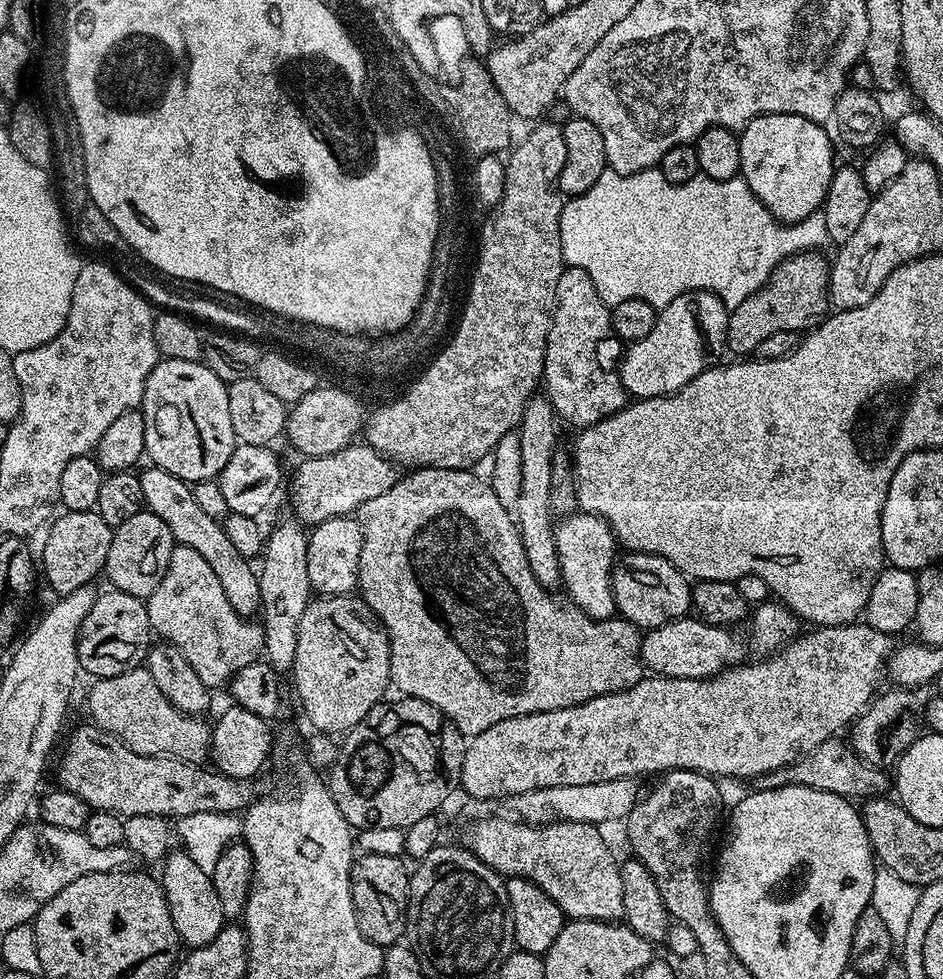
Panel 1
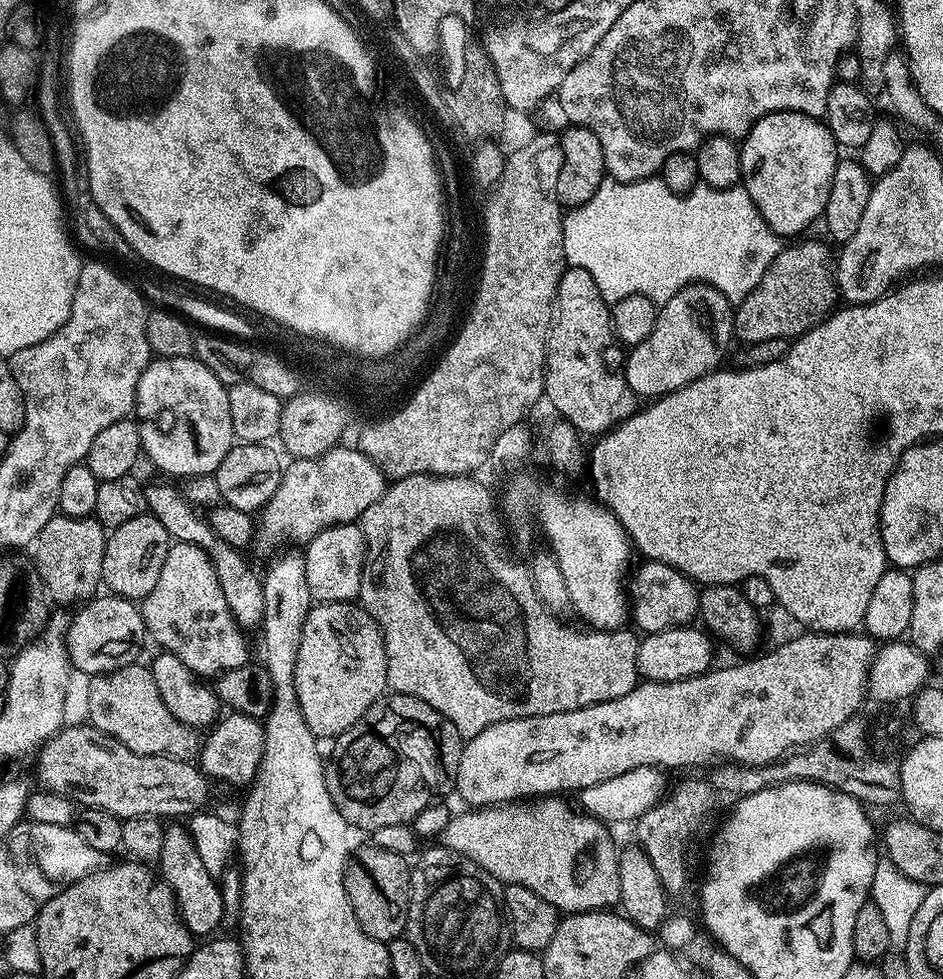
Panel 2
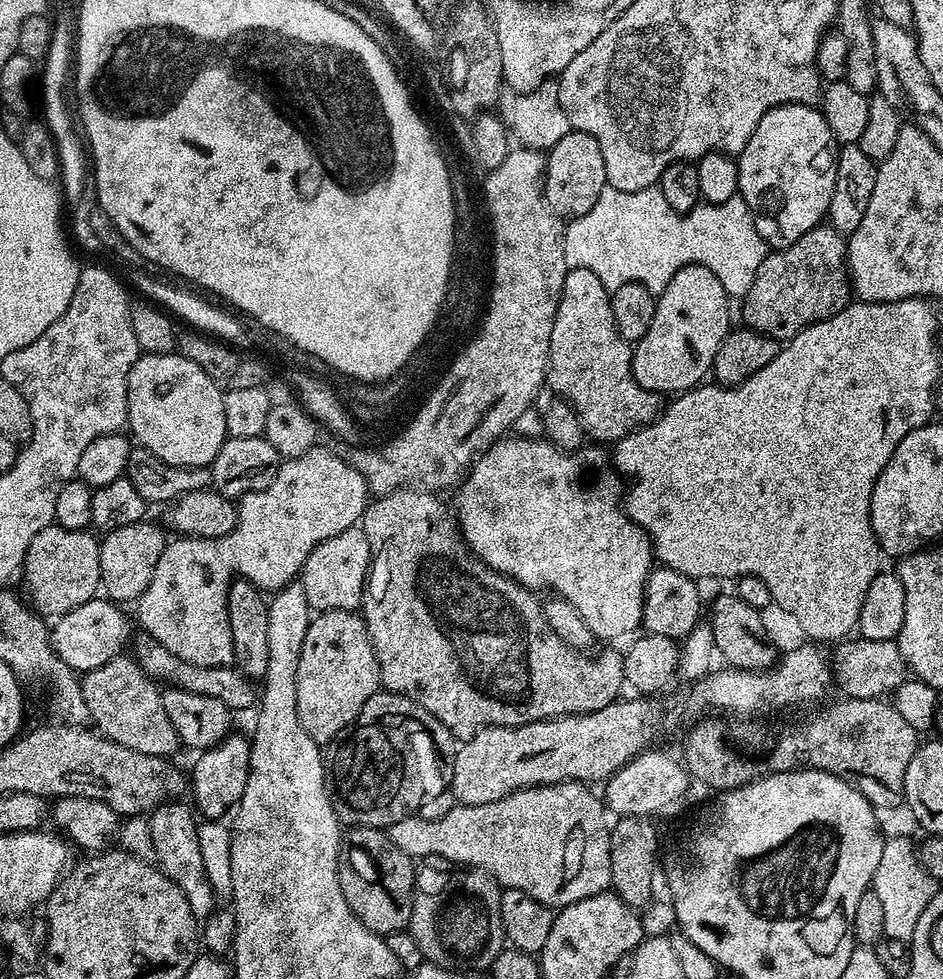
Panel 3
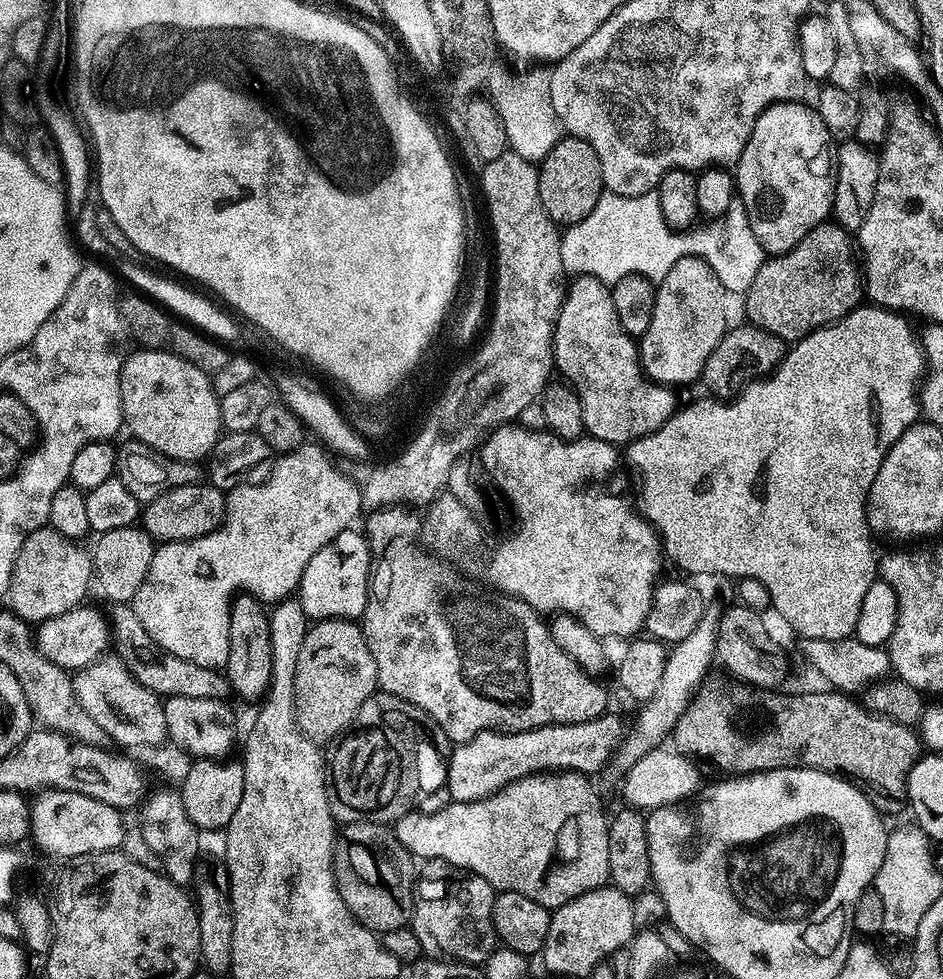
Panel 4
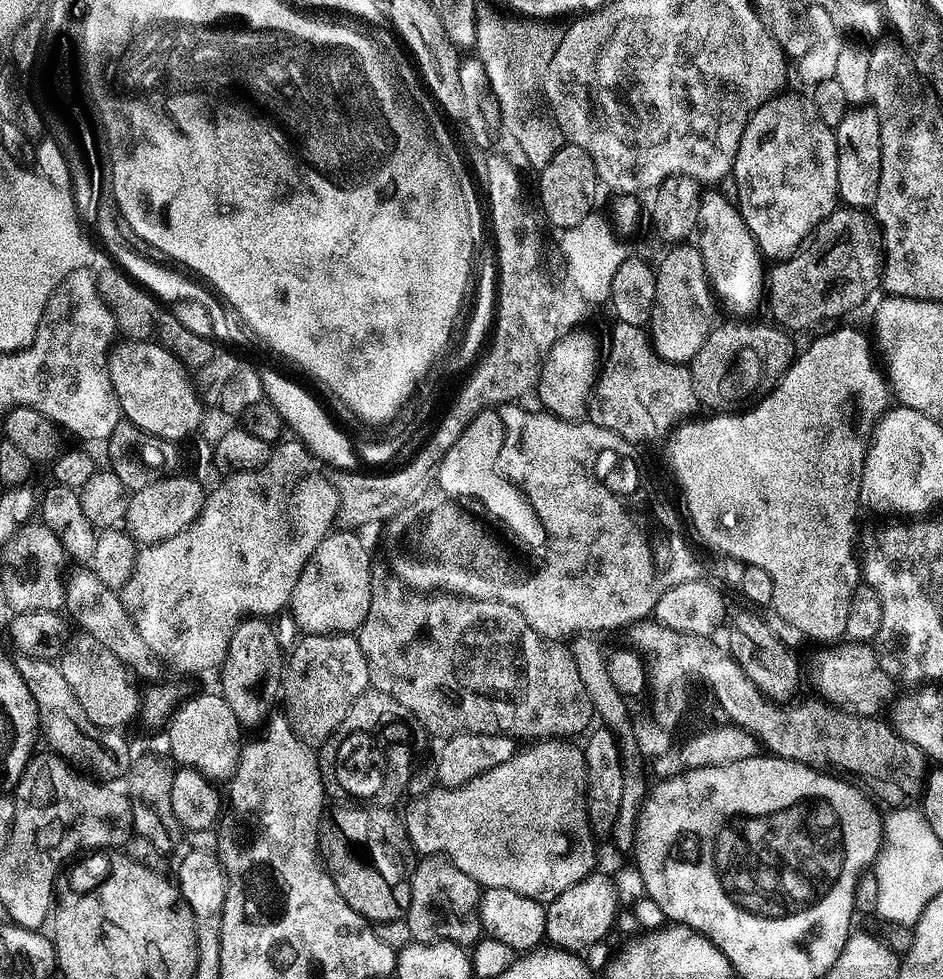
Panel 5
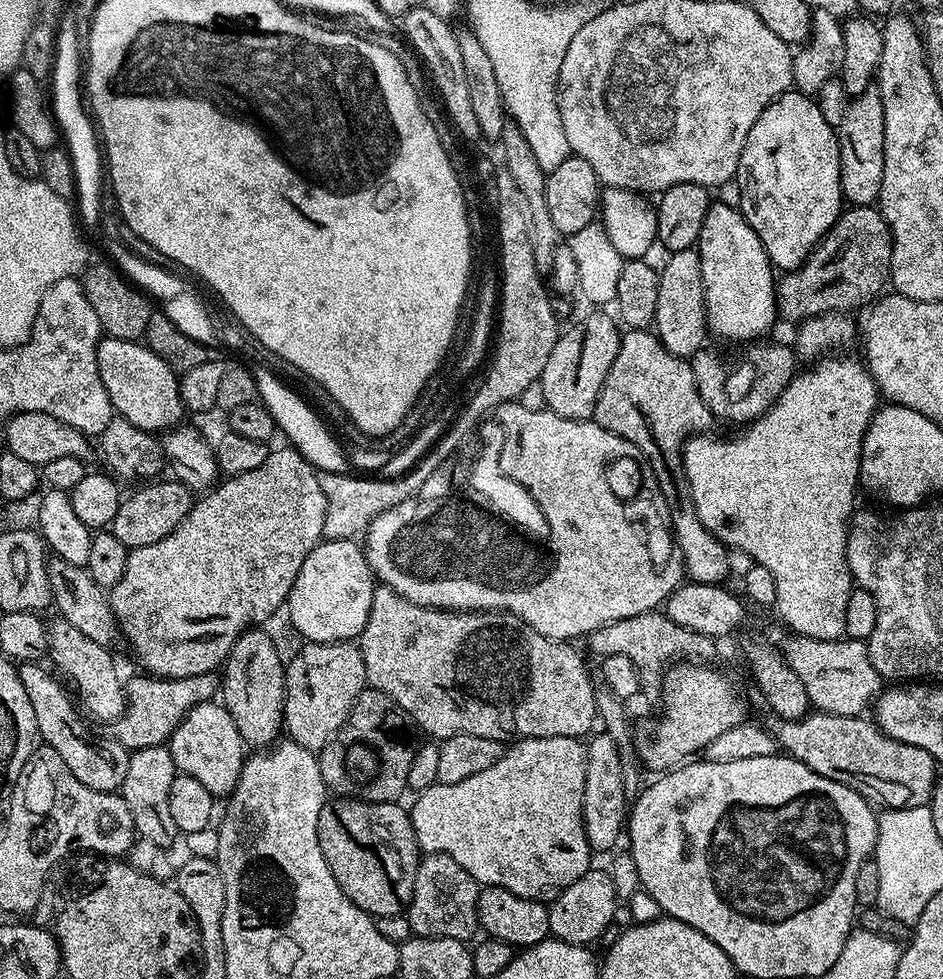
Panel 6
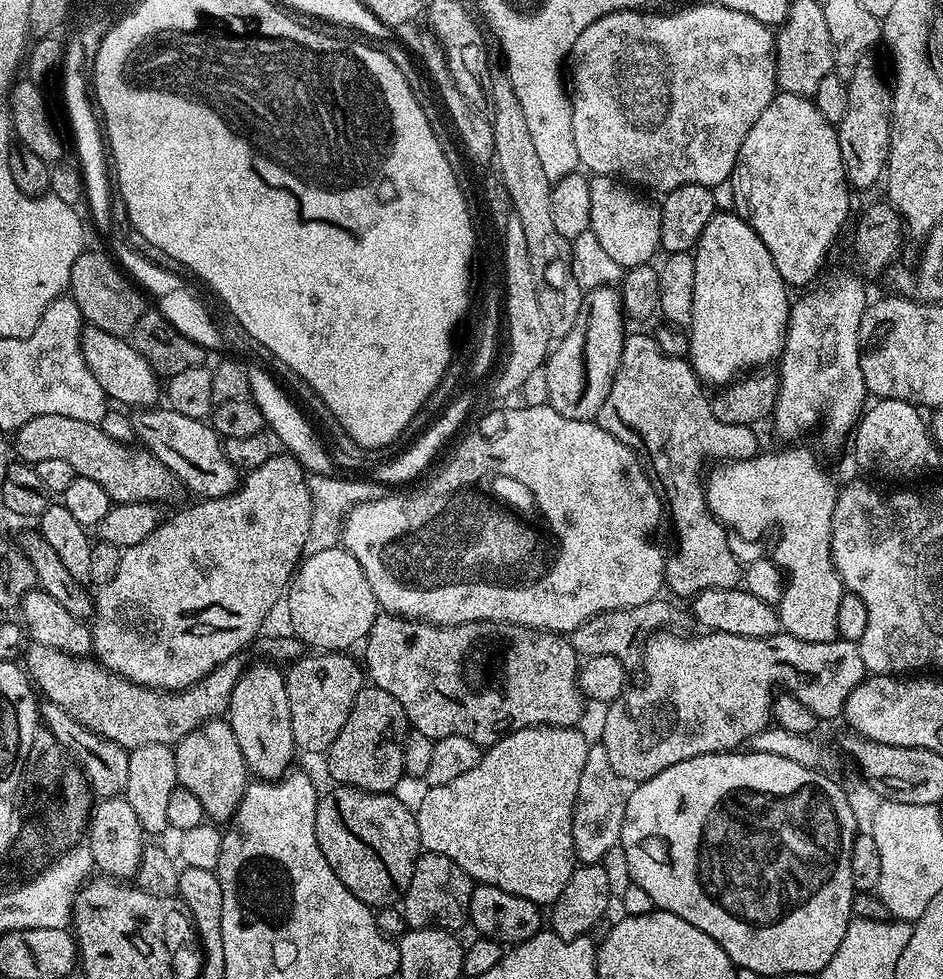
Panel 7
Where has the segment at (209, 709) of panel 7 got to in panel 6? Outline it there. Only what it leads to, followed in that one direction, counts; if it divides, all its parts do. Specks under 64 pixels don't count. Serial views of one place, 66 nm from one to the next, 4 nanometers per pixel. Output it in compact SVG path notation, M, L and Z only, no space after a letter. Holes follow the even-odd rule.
M213 673L198 674L190 678L170 680L151 674L136 676L126 684L127 707L120 719L111 725L111 735L115 736L123 748L135 750L150 746L164 746L171 740L174 730L191 708L207 704L217 695L218 680Z

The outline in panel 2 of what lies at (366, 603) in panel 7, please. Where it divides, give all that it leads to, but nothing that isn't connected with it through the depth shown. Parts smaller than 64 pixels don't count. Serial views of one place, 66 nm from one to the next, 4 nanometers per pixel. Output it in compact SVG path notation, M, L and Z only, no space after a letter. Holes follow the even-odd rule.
M359 523L336 524L319 532L302 552L306 566L306 583L310 585L313 601L325 604L355 601L360 595L365 551L364 532Z

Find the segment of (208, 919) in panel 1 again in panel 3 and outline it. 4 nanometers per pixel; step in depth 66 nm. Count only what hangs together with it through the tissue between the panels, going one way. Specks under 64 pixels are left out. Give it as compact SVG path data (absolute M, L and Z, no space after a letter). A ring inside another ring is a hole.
M165 802L152 809L148 816L150 838L154 838L156 864L160 871L183 890L190 903L191 912L197 919L204 920L209 913L215 911L214 892L206 878L206 859L200 849L197 817L187 803L180 803L184 802Z

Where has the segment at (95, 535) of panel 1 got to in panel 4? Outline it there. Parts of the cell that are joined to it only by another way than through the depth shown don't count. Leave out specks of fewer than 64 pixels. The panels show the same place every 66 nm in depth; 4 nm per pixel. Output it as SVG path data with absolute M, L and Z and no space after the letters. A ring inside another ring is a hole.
M45 526L34 530L22 542L22 550L18 550L18 558L14 562L14 570L10 574L10 586L8 587L7 607L15 616L27 620L29 625L38 626L44 620L55 616L61 616L71 608L81 607L85 603L84 595L88 592L88 584L93 583L94 573L92 570L92 558L87 547L81 545L56 531L51 526Z

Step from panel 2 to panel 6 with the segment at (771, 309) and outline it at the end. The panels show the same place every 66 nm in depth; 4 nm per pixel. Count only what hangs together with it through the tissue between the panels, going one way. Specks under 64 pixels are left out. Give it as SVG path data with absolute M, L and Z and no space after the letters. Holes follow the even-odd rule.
M845 207L834 226L830 226L828 233L804 259L804 263L785 271L781 275L784 277L776 280L776 311L779 319L803 322L812 316L824 316L827 312L844 314L852 310L848 308L856 308L864 303L867 305L882 292L878 281L868 280L868 268L876 264L872 256L887 258L891 252L892 236L888 233L888 223L879 207Z

